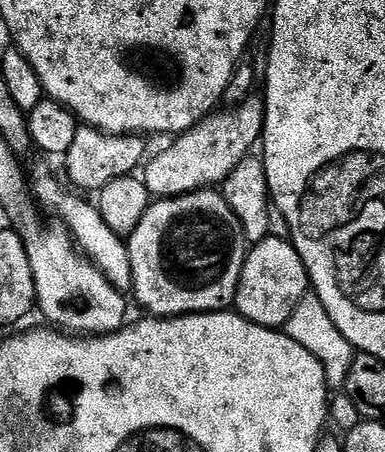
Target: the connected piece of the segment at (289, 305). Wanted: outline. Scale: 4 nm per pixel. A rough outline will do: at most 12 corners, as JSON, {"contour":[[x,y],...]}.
{"contour":[[290,240],[248,248],[234,308],[266,329],[286,326],[309,278]]}

